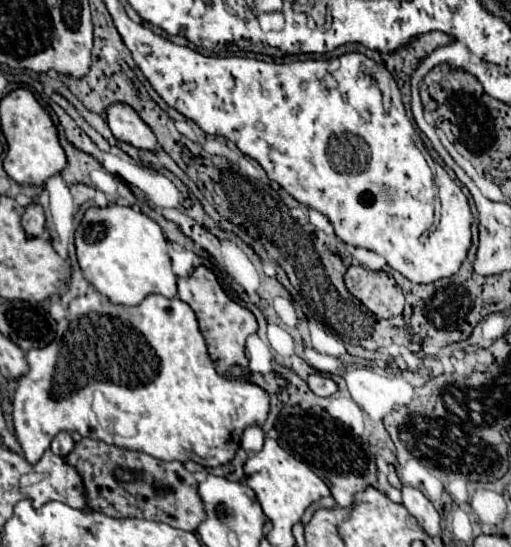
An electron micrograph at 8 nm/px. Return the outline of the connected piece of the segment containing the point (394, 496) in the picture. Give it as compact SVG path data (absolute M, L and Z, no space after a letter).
M379 474L379 484L377 484L377 490L381 490L391 502L395 504L401 504L401 492L395 490L389 482L387 482L387 476L385 474Z

